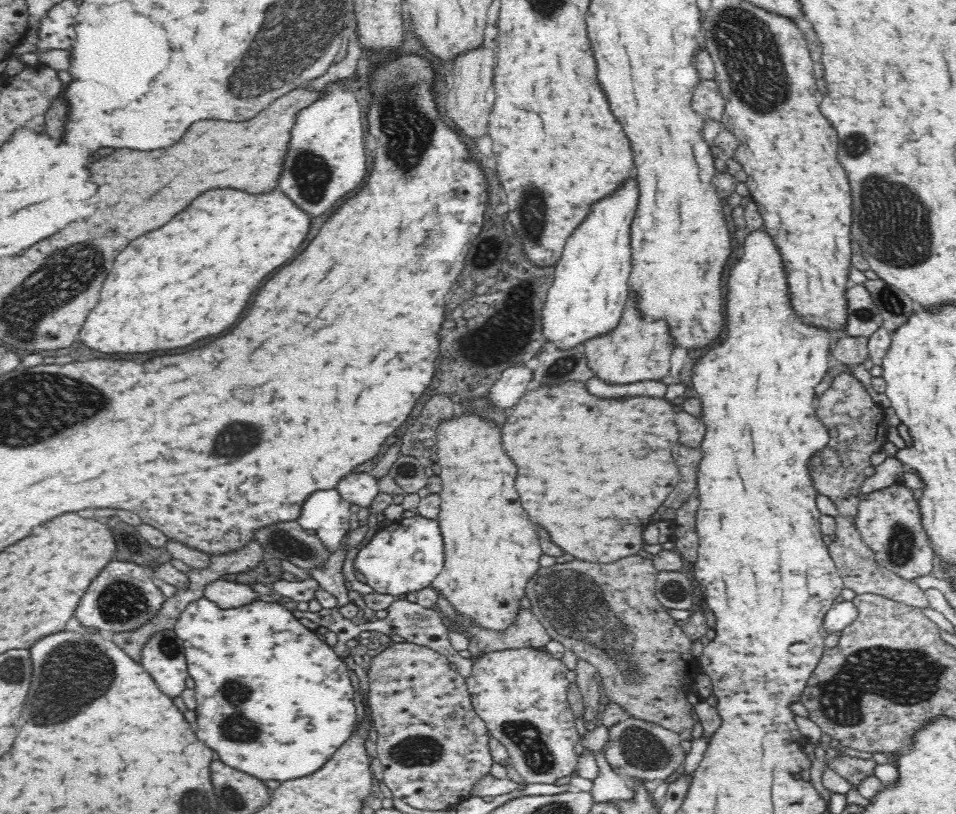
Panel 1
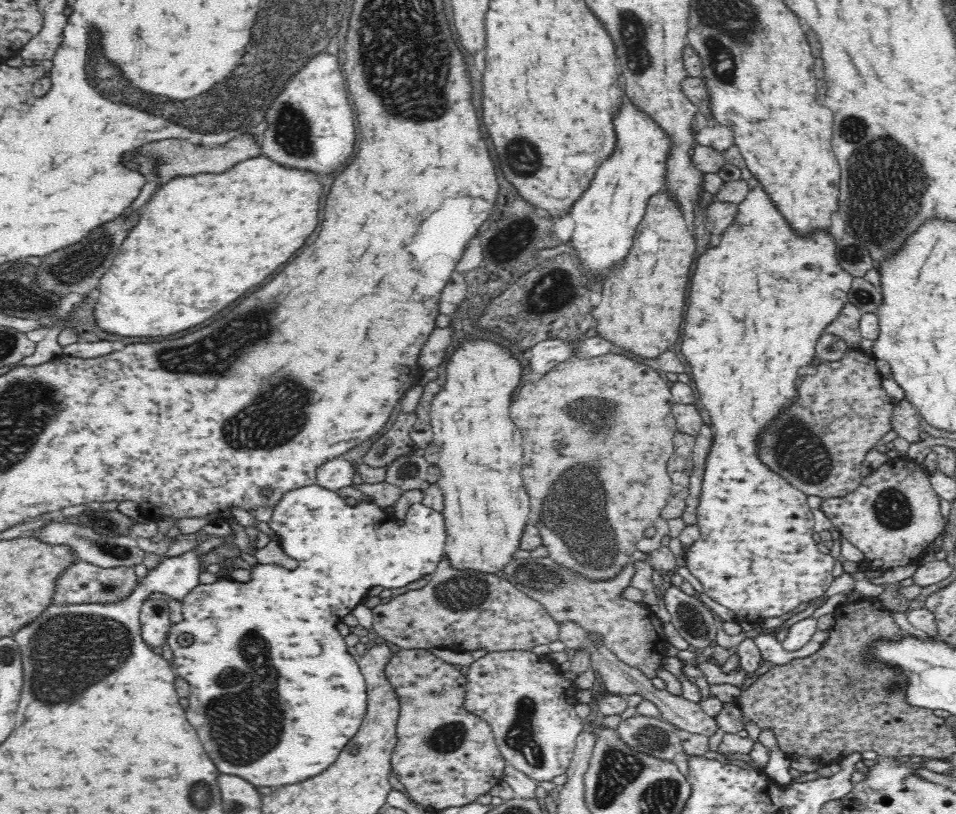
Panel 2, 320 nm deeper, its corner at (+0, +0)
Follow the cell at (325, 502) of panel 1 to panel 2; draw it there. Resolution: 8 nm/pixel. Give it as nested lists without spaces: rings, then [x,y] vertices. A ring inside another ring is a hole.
[[[317,484],[290,490],[288,493],[282,494],[282,498],[276,503],[276,506],[273,506],[268,525],[278,537],[279,545],[284,554],[298,560],[298,568],[296,570],[284,570],[284,567],[278,566],[277,563],[263,564],[253,559],[250,560],[251,568],[249,571],[252,576],[250,576],[248,584],[240,584],[230,577],[221,577],[210,584],[198,584],[183,598],[181,601],[183,620],[170,627],[167,642],[174,652],[174,664],[176,664],[180,678],[184,678],[190,684],[190,706],[186,708],[188,720],[198,730],[200,742],[204,744],[206,754],[210,756],[210,760],[216,764],[216,768],[222,774],[240,776],[256,788],[296,784],[296,782],[308,780],[308,778],[324,772],[330,764],[334,764],[336,758],[340,756],[342,748],[358,732],[360,722],[363,721],[364,714],[367,713],[367,684],[359,664],[348,652],[344,636],[340,636],[340,632],[336,630],[336,624],[351,614],[352,610],[361,604],[374,586],[382,586],[386,589],[406,586],[414,580],[423,578],[426,574],[432,574],[445,554],[447,532],[443,513],[424,506],[422,502],[415,503],[409,506],[403,521],[404,524],[402,525],[396,524],[397,519],[386,508],[378,506],[373,501],[358,501],[355,505],[350,505],[336,492],[324,489]],[[184,634],[192,636],[192,644],[189,646],[181,646],[178,642],[178,638]]]

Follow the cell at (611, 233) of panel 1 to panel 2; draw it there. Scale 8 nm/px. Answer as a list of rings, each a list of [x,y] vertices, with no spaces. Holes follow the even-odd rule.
[[[630,100],[620,106],[620,112],[614,118],[614,128],[614,154],[598,168],[588,188],[571,206],[575,222],[571,239],[579,261],[600,278],[606,277],[606,270],[610,266],[624,261],[624,256],[634,242],[636,228],[644,216],[648,198],[665,188],[667,158],[673,147],[670,135]]]

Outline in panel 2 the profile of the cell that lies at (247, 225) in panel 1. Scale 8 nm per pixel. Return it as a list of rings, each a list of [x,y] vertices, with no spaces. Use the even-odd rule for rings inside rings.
[[[258,156],[258,158],[250,158],[246,162],[238,162],[236,166],[232,166],[232,170],[226,170],[222,174],[196,174],[196,176],[172,178],[170,182],[160,186],[156,190],[156,194],[152,194],[148,204],[142,206],[138,224],[130,230],[128,238],[120,246],[120,254],[114,258],[114,264],[110,266],[110,270],[100,278],[100,286],[97,288],[99,293],[94,305],[94,316],[98,326],[104,332],[120,334],[120,336],[127,338],[128,336],[166,336],[166,334],[182,332],[186,328],[202,324],[204,320],[212,318],[222,308],[226,308],[228,304],[236,302],[246,292],[250,292],[252,288],[262,284],[274,270],[278,270],[280,264],[288,262],[296,254],[296,250],[304,246],[306,238],[318,226],[320,196],[322,196],[322,184],[318,182],[318,176],[314,172],[296,170],[296,168],[292,170],[292,168],[286,168],[286,166],[272,162],[266,156]]]

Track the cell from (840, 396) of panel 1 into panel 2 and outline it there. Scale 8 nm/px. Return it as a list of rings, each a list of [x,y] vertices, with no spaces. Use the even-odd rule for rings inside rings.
[[[849,348],[841,360],[816,362],[816,374],[800,376],[796,400],[776,416],[776,422],[772,422],[768,430],[762,430],[762,436],[758,434],[756,438],[756,455],[771,472],[776,472],[805,495],[820,499],[843,497],[860,487],[864,456],[891,429],[895,406],[894,399],[882,385],[883,376],[876,361],[870,352]]]

